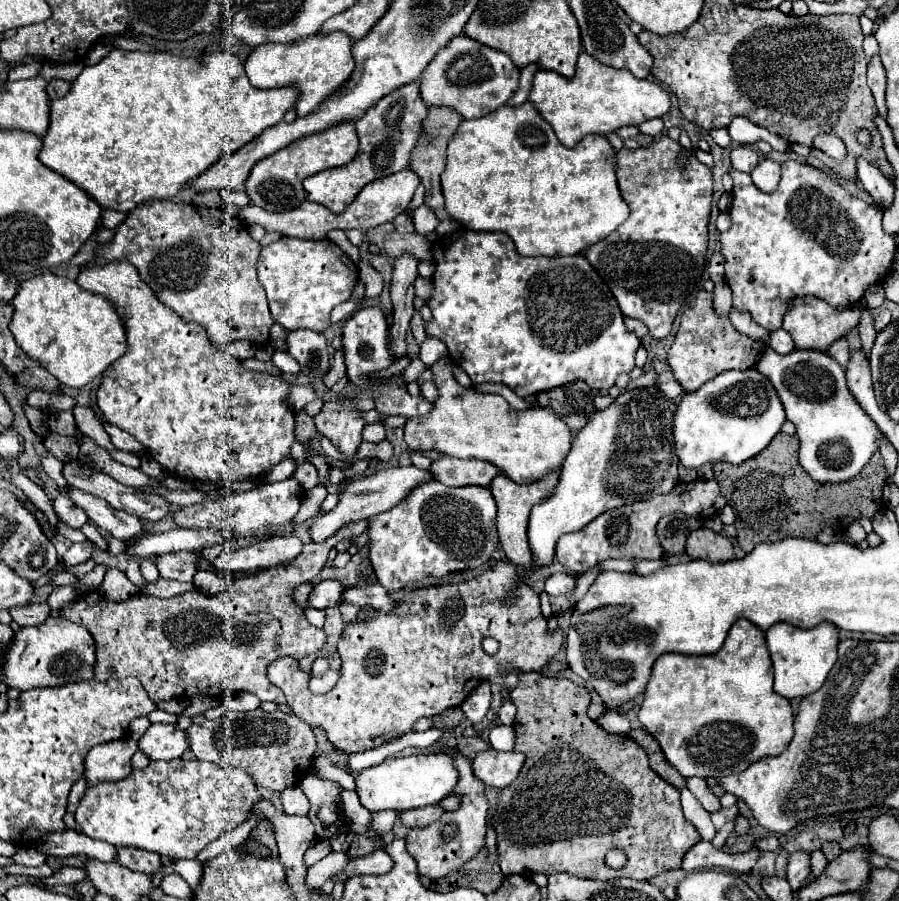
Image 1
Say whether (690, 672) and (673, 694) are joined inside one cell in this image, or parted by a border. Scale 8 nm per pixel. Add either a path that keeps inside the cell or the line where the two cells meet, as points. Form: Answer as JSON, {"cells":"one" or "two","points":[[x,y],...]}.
{"cells":"one","points":[[676,686]]}

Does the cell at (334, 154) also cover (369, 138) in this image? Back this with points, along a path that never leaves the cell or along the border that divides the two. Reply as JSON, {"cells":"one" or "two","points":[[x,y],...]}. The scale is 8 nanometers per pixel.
{"cells":"two","points":[[307,199],[303,181],[308,176],[328,168],[343,166],[356,157],[359,150],[359,138],[355,129],[355,123]]}

